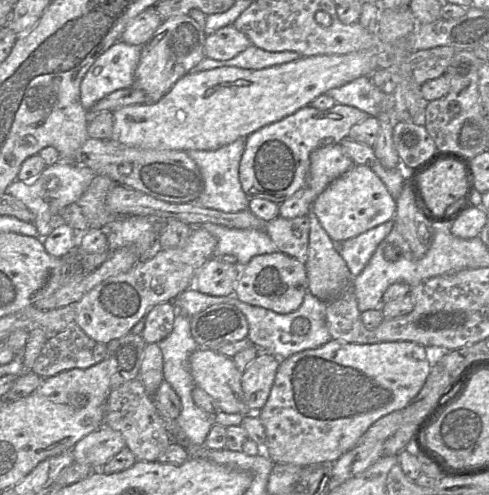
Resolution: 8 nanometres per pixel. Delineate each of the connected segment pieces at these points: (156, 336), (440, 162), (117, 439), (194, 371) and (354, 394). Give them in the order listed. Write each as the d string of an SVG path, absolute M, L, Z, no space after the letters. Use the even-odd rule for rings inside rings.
M172 302L160 303L148 310L141 334L146 344L158 344L171 333L177 312Z
M440 158L418 175L416 187L428 208L440 215L464 193L464 165L453 158Z
M102 425L78 441L72 448L72 455L75 462L100 470L124 448L126 443L122 434Z
M198 348L189 357L189 367L196 387L211 396L218 411L249 414L244 402L240 372L233 359L216 350Z
M331 339L318 348L280 360L268 400L256 413L266 432L266 456L274 464L302 467L333 464L351 450L376 421L403 410L422 389L430 371L426 347L409 341L356 344Z

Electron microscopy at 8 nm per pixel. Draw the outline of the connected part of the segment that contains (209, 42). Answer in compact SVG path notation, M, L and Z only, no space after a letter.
M227 25L206 35L204 54L214 60L229 60L251 44L248 37L234 25Z

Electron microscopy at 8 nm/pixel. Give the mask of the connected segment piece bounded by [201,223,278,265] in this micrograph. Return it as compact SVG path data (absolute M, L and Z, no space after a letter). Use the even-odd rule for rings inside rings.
M213 223L201 225L217 240L214 257L233 255L239 264L246 265L253 257L276 253L278 248L265 230L235 229Z

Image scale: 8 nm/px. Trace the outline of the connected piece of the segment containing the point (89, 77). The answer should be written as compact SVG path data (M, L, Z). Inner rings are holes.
M115 42L101 54L81 81L81 103L89 112L93 105L108 94L132 87L142 46Z

